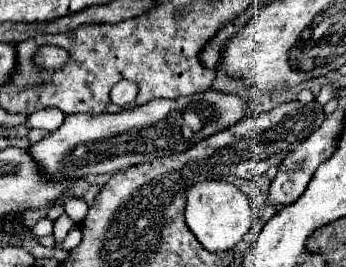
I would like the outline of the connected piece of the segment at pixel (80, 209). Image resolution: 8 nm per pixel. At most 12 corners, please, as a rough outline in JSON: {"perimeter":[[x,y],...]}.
{"perimeter":[[76,196],[68,198],[64,208],[72,220],[82,222],[88,204]]}

